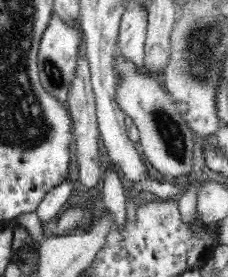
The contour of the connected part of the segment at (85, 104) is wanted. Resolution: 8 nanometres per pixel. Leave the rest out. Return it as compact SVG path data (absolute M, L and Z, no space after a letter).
M80 46L78 69L75 73L71 92L68 95L68 107L70 119L72 122L73 139L76 140L76 165L78 165L78 181L86 187L86 189L94 189L103 181L105 173L102 172L101 154L98 149L99 125L96 115L95 94L90 79L90 70L88 62L84 55L85 46Z

